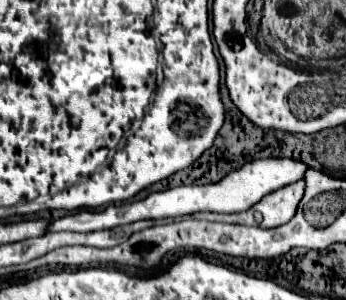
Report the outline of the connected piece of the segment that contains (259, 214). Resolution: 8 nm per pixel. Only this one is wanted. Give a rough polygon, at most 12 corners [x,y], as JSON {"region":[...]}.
{"region":[[304,182],[266,194],[240,214],[210,222],[276,228],[294,218]]}

